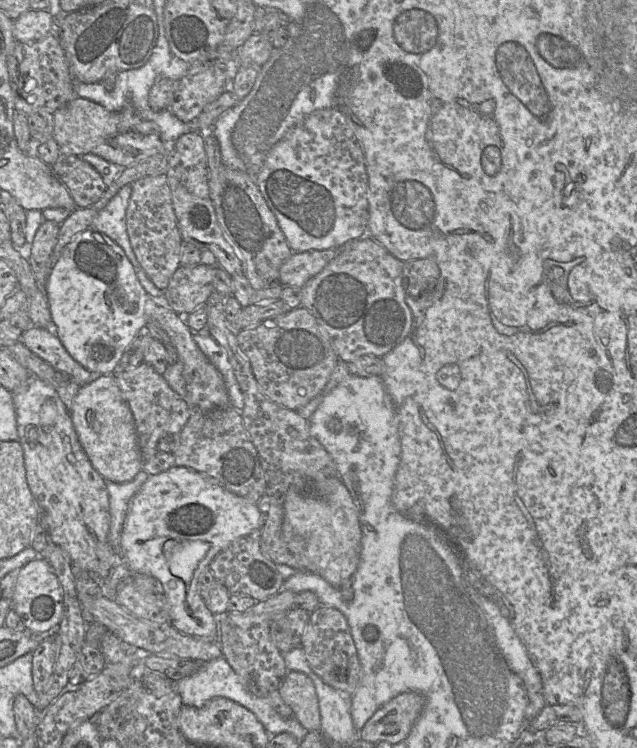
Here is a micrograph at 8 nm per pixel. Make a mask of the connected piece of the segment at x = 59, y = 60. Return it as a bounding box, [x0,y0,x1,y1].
[7,33,78,116]

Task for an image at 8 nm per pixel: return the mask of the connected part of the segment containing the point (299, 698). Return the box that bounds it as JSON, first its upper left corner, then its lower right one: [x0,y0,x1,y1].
[278,671,321,731]

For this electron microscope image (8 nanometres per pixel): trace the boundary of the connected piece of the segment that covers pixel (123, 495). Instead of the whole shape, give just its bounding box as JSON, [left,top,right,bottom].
[106,470,149,562]

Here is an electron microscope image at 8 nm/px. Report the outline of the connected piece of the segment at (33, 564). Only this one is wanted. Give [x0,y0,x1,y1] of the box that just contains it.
[12,556,63,634]

